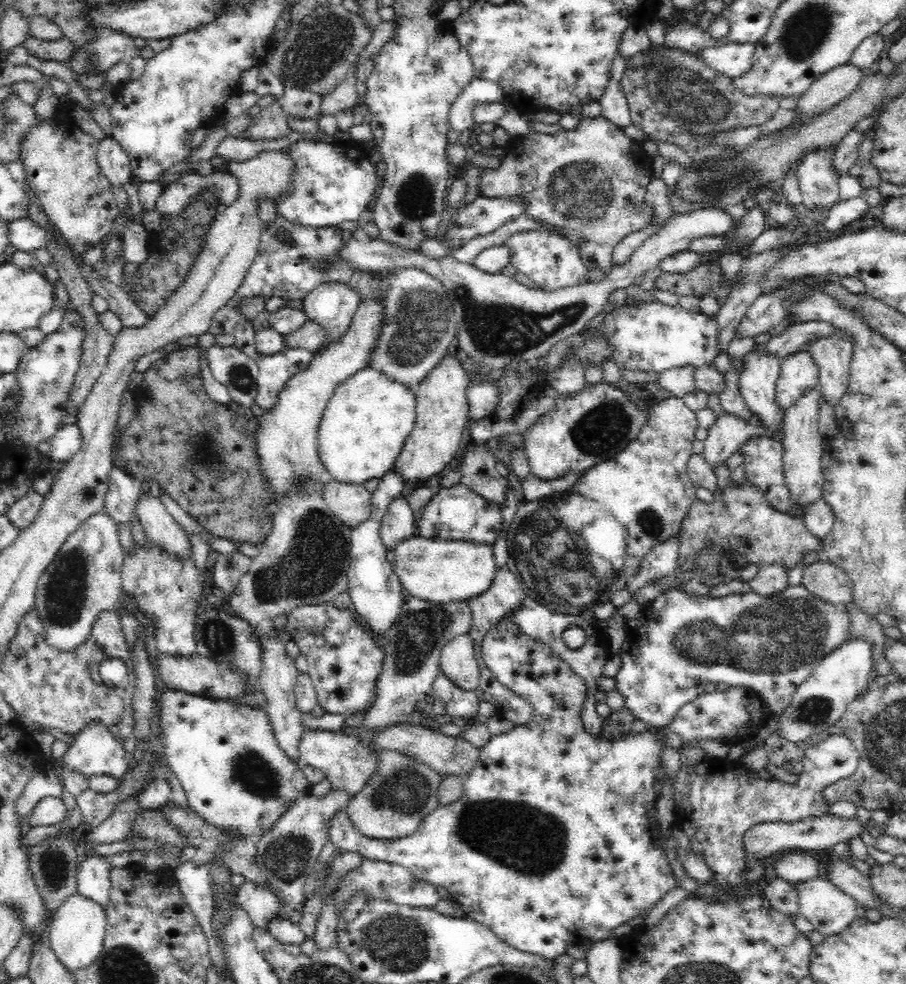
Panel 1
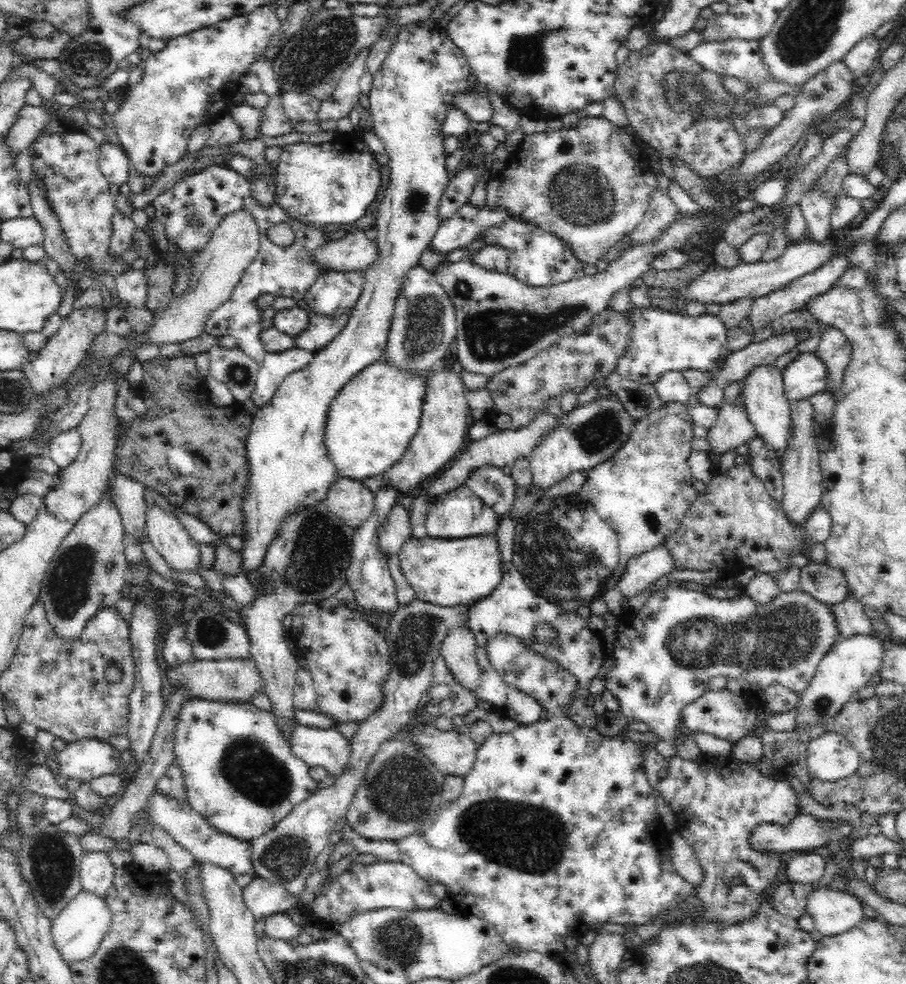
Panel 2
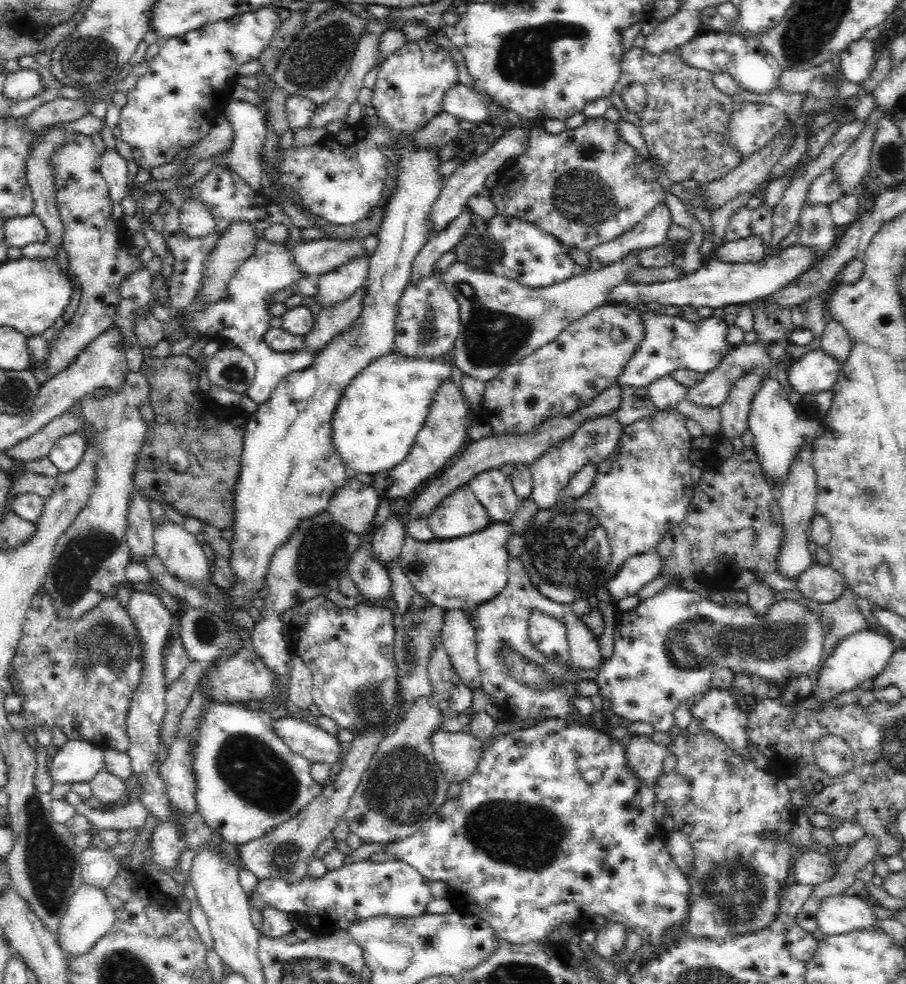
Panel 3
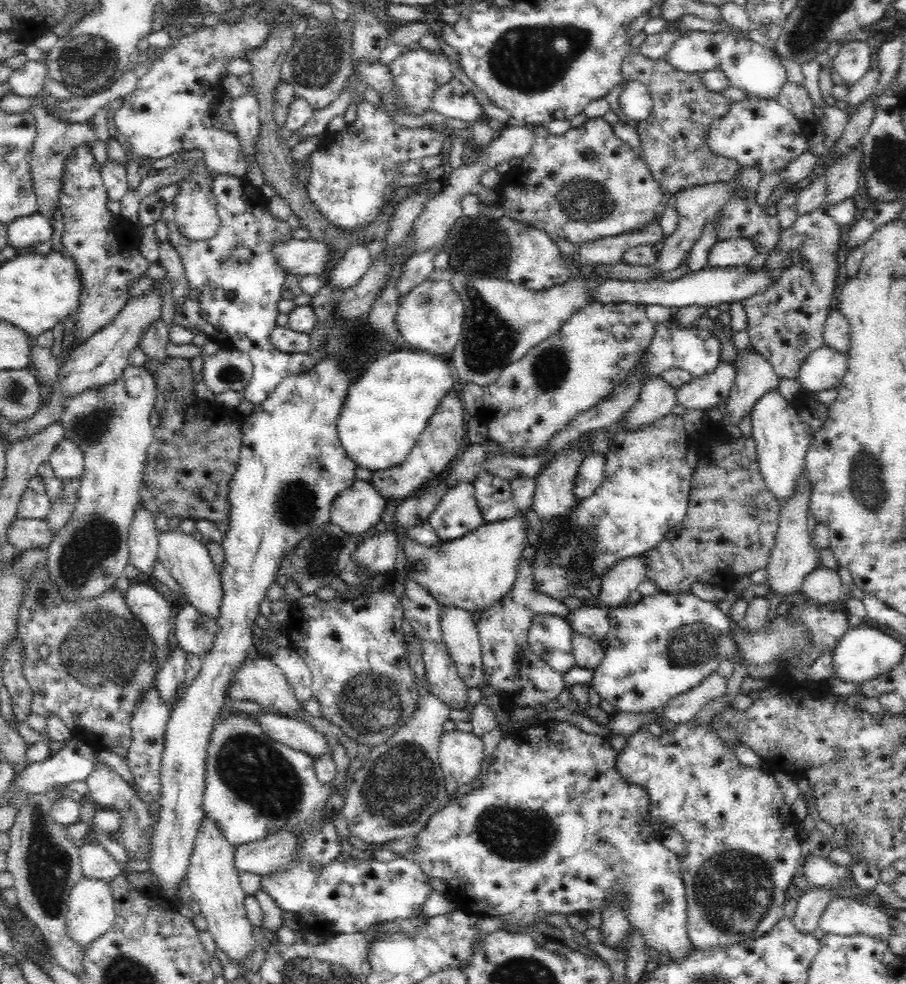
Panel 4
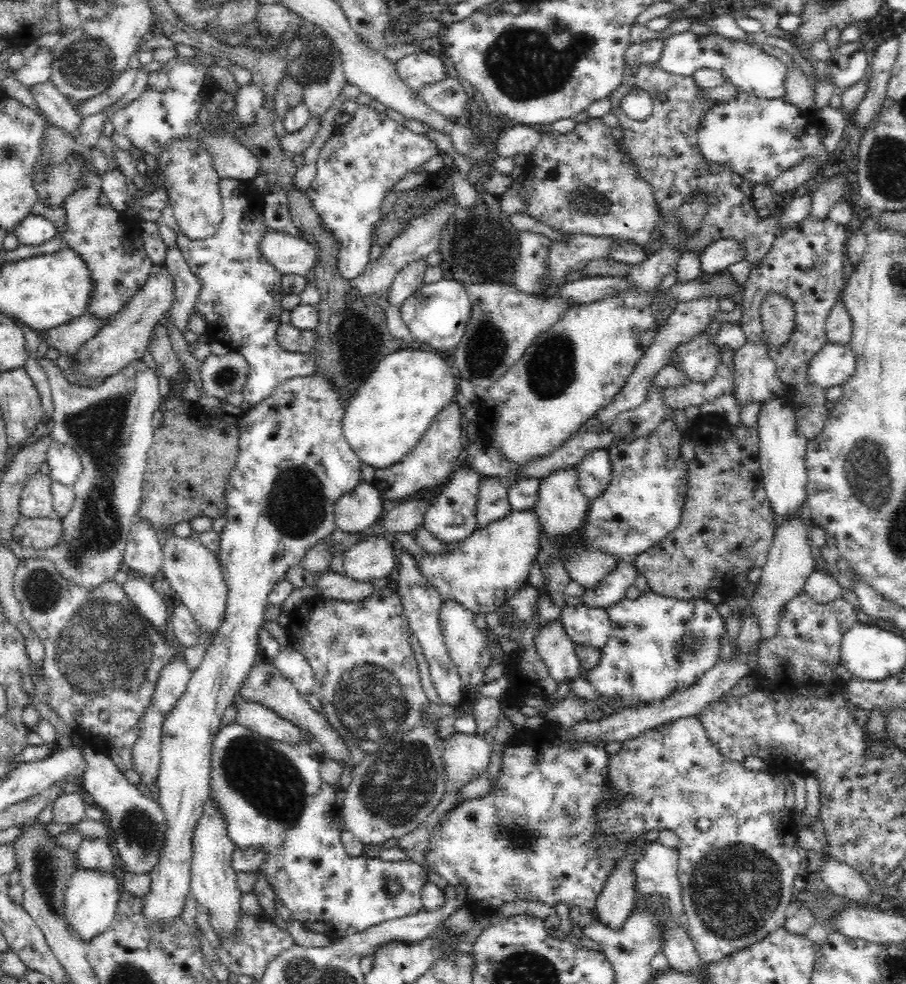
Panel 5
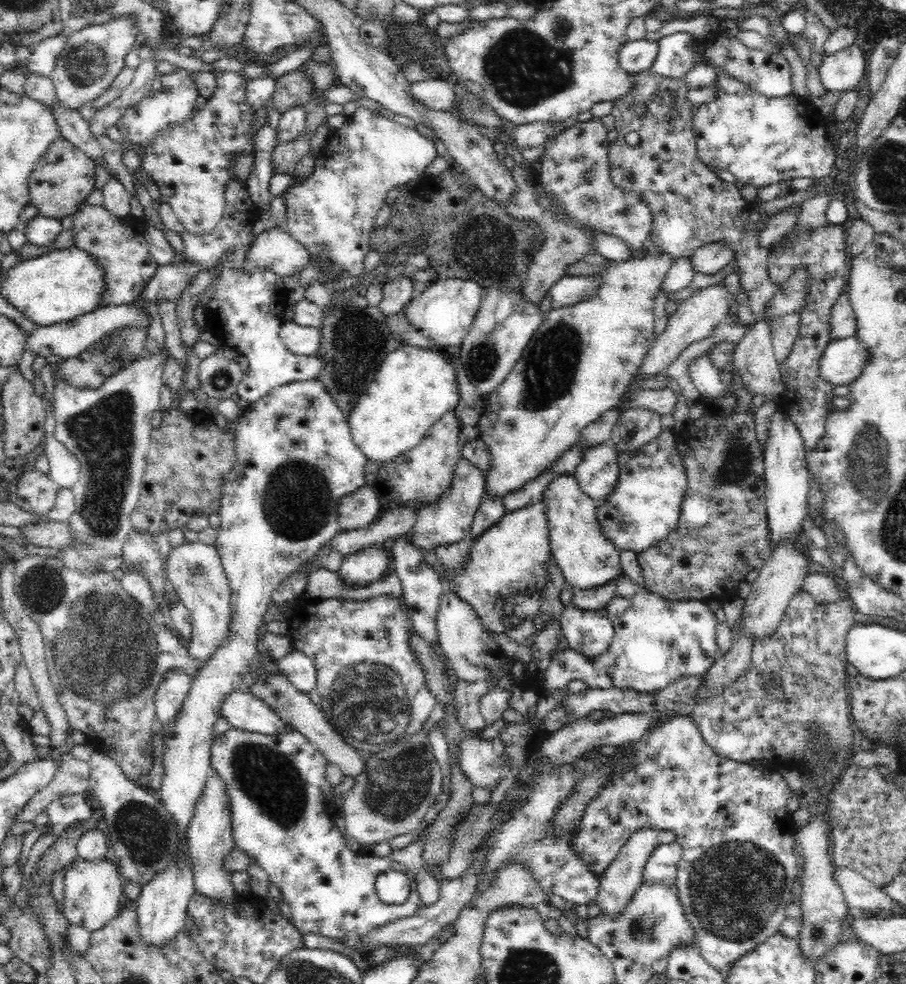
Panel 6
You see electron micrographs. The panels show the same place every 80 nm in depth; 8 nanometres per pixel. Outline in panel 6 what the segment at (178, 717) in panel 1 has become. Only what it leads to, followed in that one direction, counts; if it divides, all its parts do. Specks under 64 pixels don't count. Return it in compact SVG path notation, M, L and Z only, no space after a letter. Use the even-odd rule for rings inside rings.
M290 722L284 723L284 729L276 732L276 734L262 734L258 732L247 732L244 730L232 729L228 730L226 734L218 737L211 746L211 767L216 769L216 773L221 774L222 779L226 783L226 790L230 796L231 801L231 816L232 816L232 830L235 846L242 849L252 860L256 861L265 871L269 878L270 885L273 888L278 888L284 902L287 902L292 911L292 922L300 932L304 934L320 934L324 938L331 938L338 940L344 946L353 950L361 948L362 944L366 942L366 936L372 933L375 929L380 929L382 926L389 925L396 922L400 918L413 917L418 912L418 909L423 905L420 895L418 894L417 880L410 870L399 862L387 857L376 857L370 854L356 853L350 850L344 844L345 840L340 835L335 819L340 815L340 810L336 808L335 796L333 794L333 786L326 780L325 772L328 762L324 755L313 743L304 735L301 734ZM396 869L397 871L406 873L410 879L410 894L404 904L384 904L377 895L374 888L374 881L378 874L382 874L385 870Z

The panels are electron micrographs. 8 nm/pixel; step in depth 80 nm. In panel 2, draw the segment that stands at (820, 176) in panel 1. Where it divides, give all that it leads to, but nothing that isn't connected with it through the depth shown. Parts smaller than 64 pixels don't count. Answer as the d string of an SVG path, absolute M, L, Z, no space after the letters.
M816 183L813 190L804 196L799 203L802 216L806 221L806 233L802 237L807 241L825 245L833 240L831 228L831 213L836 199L826 199L816 193Z

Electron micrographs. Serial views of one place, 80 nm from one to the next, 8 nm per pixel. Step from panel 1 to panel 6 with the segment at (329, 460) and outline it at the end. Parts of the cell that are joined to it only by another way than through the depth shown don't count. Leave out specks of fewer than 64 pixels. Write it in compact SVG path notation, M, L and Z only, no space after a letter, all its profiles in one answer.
M404 342L383 358L373 382L367 387L366 394L362 394L358 404L352 408L347 421L356 446L368 460L381 464L392 462L396 457L418 446L434 422L446 413L458 411L461 406L456 372L448 362L448 357L441 355L439 349L411 346Z

